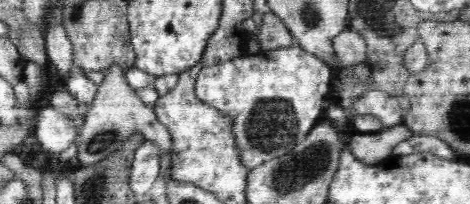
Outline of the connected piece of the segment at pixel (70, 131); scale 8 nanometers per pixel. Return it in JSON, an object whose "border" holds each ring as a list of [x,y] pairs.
{"border":[[[46,106],[37,110],[33,134],[44,150],[58,155],[76,142],[78,130],[73,119]]]}

